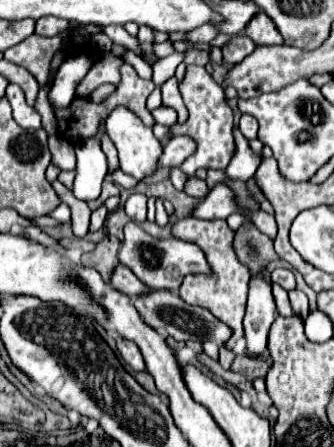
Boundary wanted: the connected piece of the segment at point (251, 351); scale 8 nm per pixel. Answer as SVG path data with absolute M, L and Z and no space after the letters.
M262 277L250 279L248 307L244 317L246 353L250 357L258 357L266 351L266 337L274 319L276 319L276 305L270 285L264 283Z

